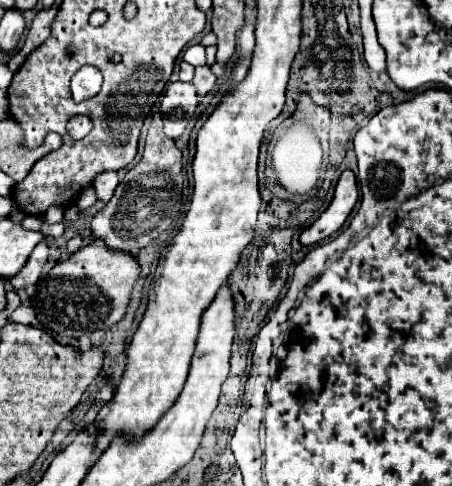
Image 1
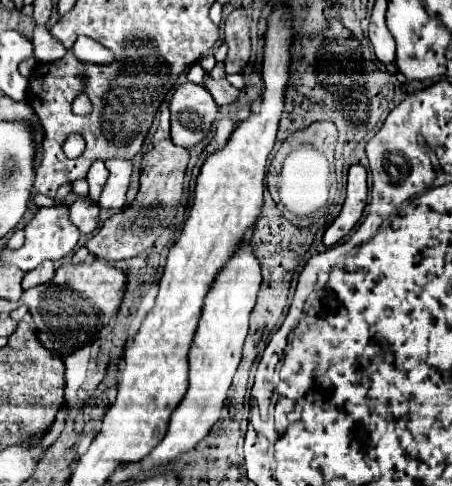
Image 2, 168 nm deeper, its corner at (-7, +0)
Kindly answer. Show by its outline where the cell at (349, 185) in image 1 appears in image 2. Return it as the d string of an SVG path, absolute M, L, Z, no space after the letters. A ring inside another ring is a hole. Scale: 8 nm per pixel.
M360 164L350 166L346 190L348 190L348 196L342 206L342 212L324 234L324 244L328 248L338 244L362 218L364 206L368 202L368 182L366 182L366 168L364 166L360 166Z

